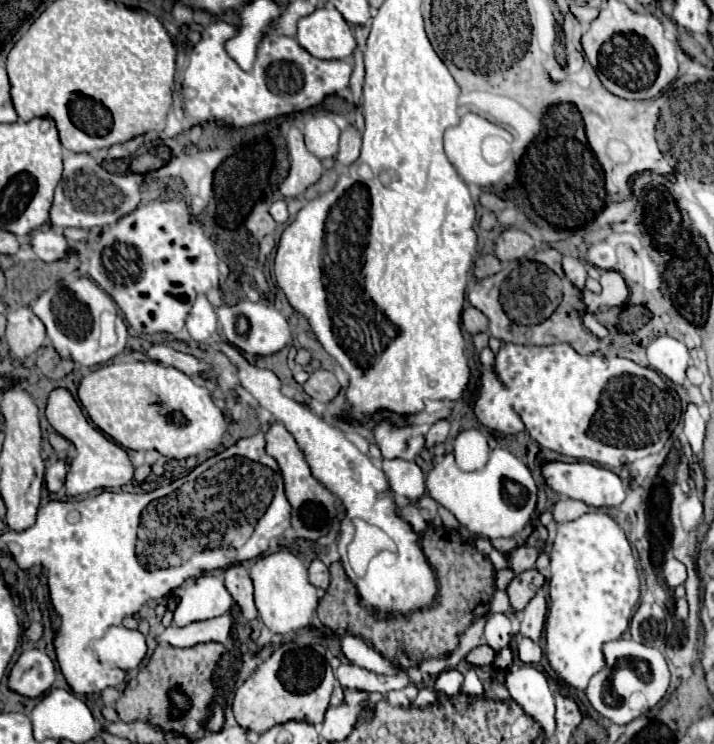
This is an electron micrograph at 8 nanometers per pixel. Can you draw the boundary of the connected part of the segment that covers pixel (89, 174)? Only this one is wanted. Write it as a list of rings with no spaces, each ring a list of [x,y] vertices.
[[[65,153],[63,157],[63,177],[55,189],[53,207],[49,213],[49,223],[53,229],[65,227],[103,227],[113,225],[121,217],[129,215],[141,203],[141,187],[135,173],[111,175],[101,163],[97,163],[89,153]]]

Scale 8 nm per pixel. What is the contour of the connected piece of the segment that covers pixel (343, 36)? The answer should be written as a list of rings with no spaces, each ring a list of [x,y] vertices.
[[[329,5],[299,19],[297,43],[317,59],[343,59],[355,49],[353,31],[341,13]]]

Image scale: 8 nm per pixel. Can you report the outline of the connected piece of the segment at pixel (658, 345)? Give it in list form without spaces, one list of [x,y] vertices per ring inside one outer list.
[[[659,337],[647,347],[647,359],[653,371],[673,381],[675,385],[685,385],[685,371],[691,363],[687,347],[673,337]]]

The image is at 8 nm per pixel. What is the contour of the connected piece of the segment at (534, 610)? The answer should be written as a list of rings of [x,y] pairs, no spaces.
[[[539,591],[521,613],[521,635],[529,637],[533,641],[539,641],[541,629],[545,623],[545,613],[547,613],[545,593]]]

